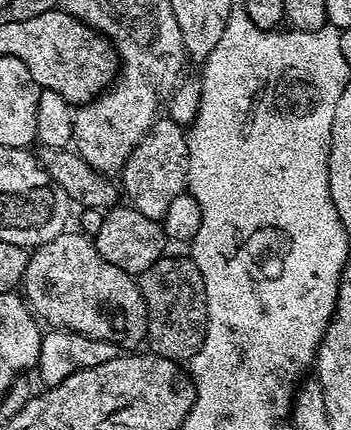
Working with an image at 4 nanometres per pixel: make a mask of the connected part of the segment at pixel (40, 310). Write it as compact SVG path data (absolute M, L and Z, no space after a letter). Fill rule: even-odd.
M67 230L54 240L40 244L30 252L30 262L26 267L24 281L25 299L29 307L39 317L47 316L53 327L67 332L78 332L93 340L107 340L119 350L138 350L143 347L150 327L150 314L146 309L146 298L142 293L139 281L120 266L112 266L94 249L91 237L86 234L77 236L73 230Z

